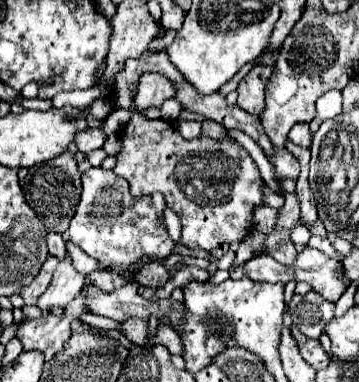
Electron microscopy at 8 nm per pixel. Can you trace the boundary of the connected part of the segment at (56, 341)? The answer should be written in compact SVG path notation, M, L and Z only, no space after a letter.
M79 294L73 304L65 306L63 316L53 322L53 316L43 316L39 320L23 320L17 330L17 338L23 342L23 350L39 350L45 354L45 360L51 360L71 336L71 322L85 314L83 296Z

